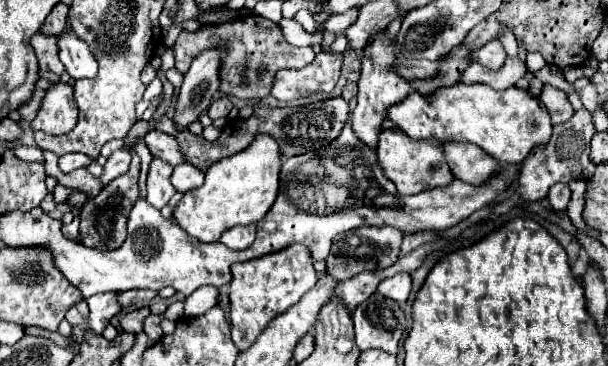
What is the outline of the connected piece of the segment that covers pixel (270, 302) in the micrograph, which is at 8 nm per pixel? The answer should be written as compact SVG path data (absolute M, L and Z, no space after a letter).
M291 245L283 251L265 255L261 259L251 259L247 263L235 263L231 267L231 339L237 349L249 349L267 323L293 307L309 289L317 283L317 273L313 269L313 259L305 245Z

